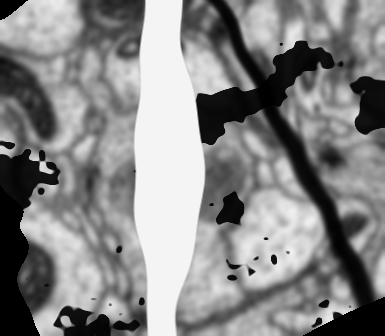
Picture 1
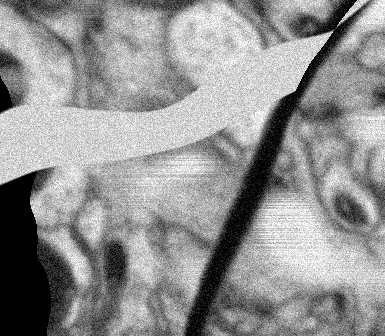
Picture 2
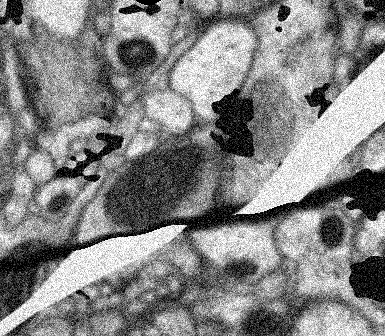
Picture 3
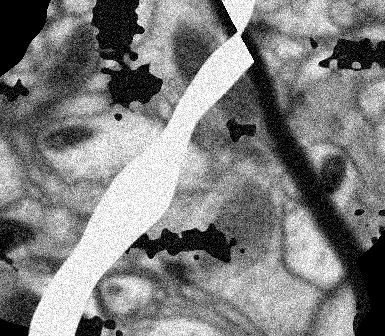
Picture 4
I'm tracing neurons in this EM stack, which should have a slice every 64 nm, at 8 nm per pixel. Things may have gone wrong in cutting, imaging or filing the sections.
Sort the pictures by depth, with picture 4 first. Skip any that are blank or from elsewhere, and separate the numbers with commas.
4, 1, 2, 3

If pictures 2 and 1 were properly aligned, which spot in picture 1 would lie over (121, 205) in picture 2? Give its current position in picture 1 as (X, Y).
(69, 171)

